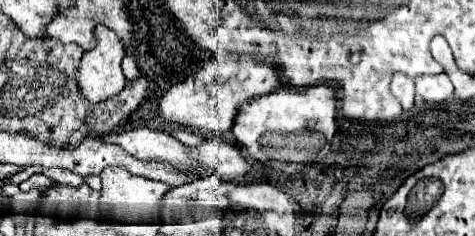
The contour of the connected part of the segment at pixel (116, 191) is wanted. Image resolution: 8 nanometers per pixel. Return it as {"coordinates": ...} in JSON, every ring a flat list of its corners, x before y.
{"coordinates":[[104,168,102,172,102,204,150,208,170,190,168,184,130,174,124,168]]}

